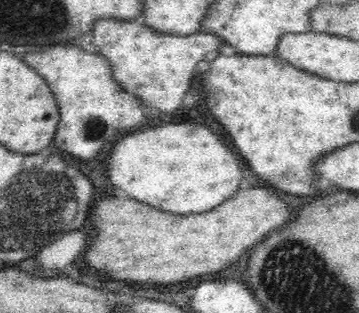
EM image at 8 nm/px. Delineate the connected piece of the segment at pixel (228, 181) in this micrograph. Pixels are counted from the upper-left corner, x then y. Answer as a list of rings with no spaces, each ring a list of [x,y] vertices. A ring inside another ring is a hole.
[[[165,124],[125,136],[113,146],[107,158],[107,170],[113,186],[125,190],[131,198],[139,202],[147,202],[149,206],[171,214],[197,214],[211,210],[231,198],[231,194],[239,190],[239,184],[243,180],[243,168],[239,158],[225,146],[225,142],[221,142],[217,134],[199,124]]]

